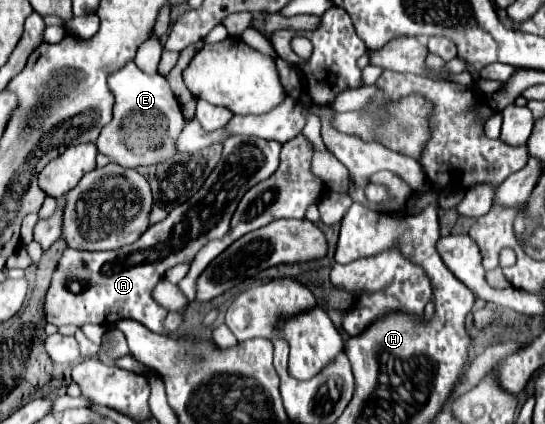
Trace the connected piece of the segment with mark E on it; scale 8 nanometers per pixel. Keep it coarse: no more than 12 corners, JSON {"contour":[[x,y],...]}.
{"contour":[[127,62],[109,76],[97,150],[125,168],[177,152],[185,118],[167,80]]}

